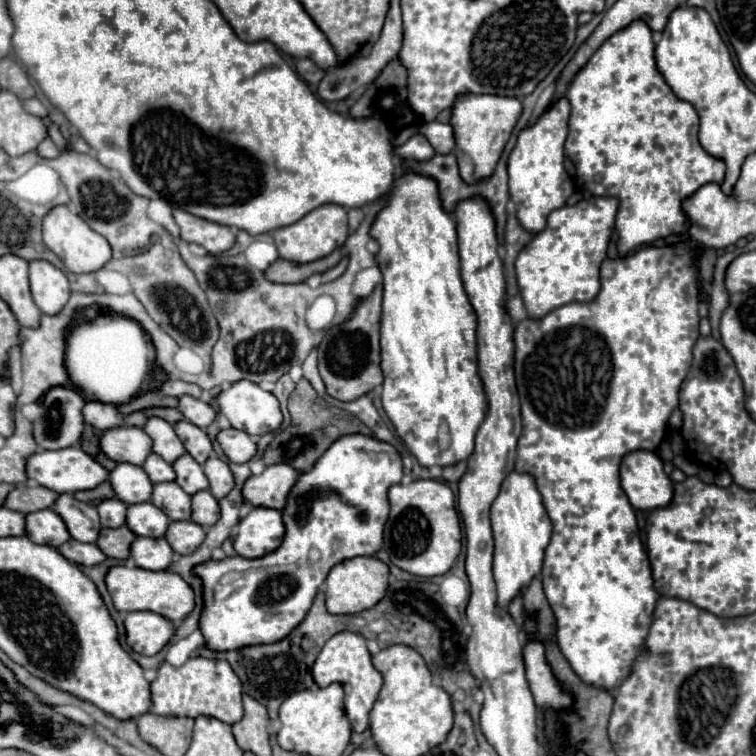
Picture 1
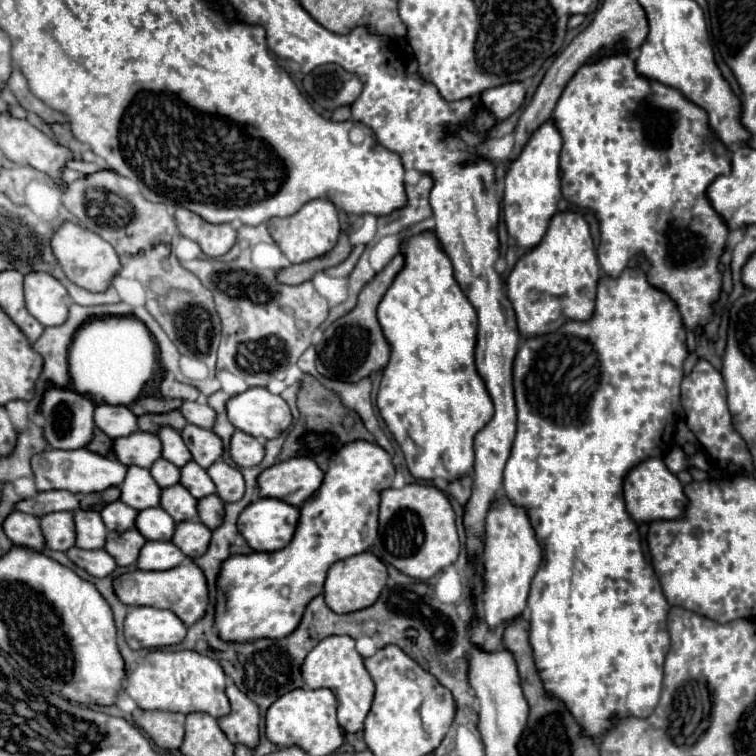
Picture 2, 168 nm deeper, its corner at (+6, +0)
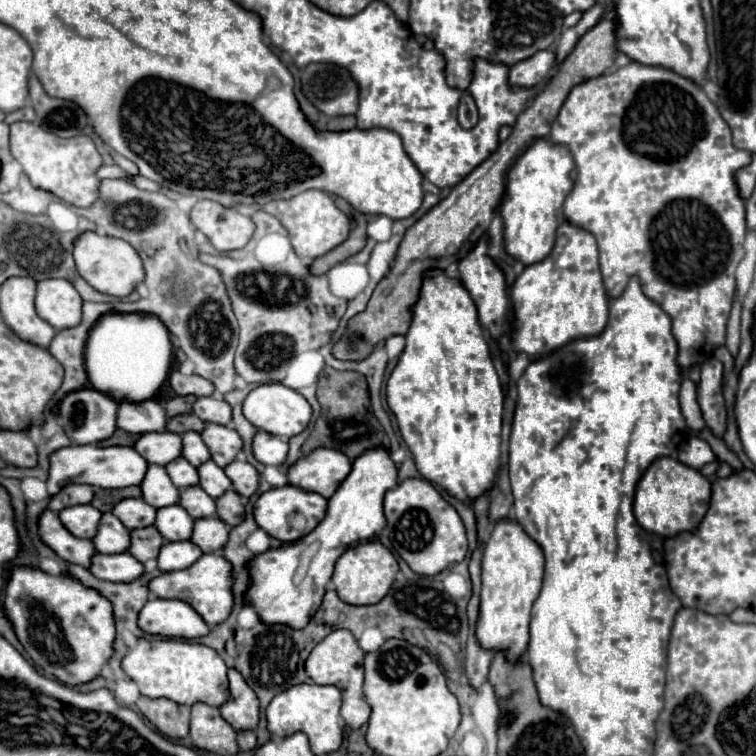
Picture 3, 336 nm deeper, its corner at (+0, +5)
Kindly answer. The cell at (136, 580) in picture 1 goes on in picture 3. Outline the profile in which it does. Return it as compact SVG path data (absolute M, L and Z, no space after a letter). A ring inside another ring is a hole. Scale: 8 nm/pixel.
M221 552L203 554L195 564L191 564L187 570L175 570L175 572L163 572L157 578L149 580L147 584L149 592L157 598L177 598L187 604L209 624L223 622L233 606L233 594L231 594L231 564L223 558Z

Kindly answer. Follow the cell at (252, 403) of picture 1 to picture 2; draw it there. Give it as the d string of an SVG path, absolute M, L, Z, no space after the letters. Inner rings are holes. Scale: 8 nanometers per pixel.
M253 387L229 399L227 413L239 431L257 439L275 439L293 421L289 405L265 387Z

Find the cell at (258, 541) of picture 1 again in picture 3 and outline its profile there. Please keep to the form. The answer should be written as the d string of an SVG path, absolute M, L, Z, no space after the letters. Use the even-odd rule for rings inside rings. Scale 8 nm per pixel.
M281 486L271 488L263 492L255 502L255 522L259 528L263 528L271 538L277 538L281 542L295 542L301 536L309 534L325 516L327 500L315 492L303 492L295 486Z

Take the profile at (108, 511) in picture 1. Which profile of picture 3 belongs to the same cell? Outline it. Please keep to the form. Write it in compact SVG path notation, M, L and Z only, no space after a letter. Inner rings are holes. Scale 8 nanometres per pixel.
M125 498L123 502L119 502L113 510L113 514L123 522L123 526L127 526L129 530L135 528L145 528L151 526L155 522L155 508L149 506L145 500L141 498Z

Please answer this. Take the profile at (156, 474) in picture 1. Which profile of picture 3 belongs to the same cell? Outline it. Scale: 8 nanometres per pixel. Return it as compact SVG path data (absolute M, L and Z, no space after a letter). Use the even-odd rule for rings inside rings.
M175 458L173 462L169 462L165 466L169 478L173 480L173 484L183 490L183 488L189 488L189 486L195 486L199 482L199 476L197 476L197 470L185 460L185 458Z

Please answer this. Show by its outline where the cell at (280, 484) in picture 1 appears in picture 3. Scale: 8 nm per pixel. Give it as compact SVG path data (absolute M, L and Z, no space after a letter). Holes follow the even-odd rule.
M319 448L289 466L287 484L331 498L349 470L351 460L345 454L331 448Z

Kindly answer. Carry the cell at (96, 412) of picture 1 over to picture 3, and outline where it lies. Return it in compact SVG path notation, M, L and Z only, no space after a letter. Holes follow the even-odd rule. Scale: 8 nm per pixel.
M143 400L143 402L121 402L117 414L117 428L131 432L131 434L145 434L145 432L163 432L167 416L163 406L157 400Z

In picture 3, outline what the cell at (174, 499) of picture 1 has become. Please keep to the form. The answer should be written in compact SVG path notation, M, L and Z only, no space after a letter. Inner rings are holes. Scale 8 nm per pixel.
M189 486L187 490L181 490L179 506L183 506L191 518L209 518L215 516L215 500L203 492L201 486Z

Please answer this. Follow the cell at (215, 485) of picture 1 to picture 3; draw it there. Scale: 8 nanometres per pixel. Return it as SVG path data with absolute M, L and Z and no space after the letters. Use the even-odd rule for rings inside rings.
M233 460L223 470L231 478L233 488L235 488L235 492L239 496L249 498L251 494L255 494L257 486L259 486L257 484L259 482L259 476L257 476L257 470L249 462L245 462L245 460Z

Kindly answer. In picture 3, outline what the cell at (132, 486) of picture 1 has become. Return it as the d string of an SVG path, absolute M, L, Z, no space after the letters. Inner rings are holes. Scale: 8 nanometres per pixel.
M149 464L147 474L139 486L143 492L143 500L155 508L163 508L179 502L179 490L171 482L163 466Z

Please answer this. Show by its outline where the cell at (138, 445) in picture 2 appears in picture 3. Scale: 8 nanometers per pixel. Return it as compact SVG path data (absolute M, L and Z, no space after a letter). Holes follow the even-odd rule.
M147 432L133 444L133 448L147 458L149 464L165 466L181 454L181 436L173 432Z

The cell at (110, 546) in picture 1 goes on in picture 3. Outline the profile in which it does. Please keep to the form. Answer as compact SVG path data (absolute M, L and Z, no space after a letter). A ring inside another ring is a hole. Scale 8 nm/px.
M155 526L131 530L131 546L129 554L133 554L139 562L147 562L149 558L157 558L159 548L163 546L163 536L157 532Z

